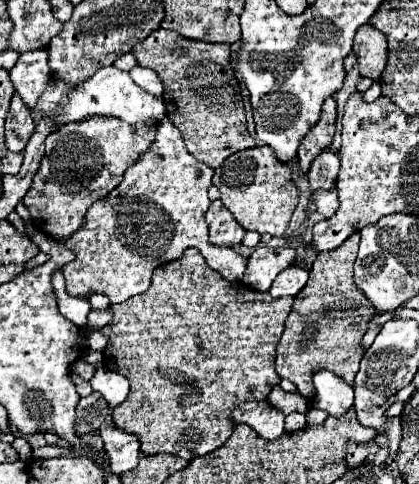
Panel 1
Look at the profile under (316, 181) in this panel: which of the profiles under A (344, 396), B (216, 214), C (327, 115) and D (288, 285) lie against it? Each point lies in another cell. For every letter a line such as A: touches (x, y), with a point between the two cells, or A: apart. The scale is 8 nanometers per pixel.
A: apart
B: apart
C: touches (314, 157)
D: apart

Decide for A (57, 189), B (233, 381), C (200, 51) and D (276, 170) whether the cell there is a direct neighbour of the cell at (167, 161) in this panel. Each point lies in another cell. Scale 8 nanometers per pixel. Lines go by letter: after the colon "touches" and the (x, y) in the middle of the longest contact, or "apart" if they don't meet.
A: touches (114, 187)
B: touches (177, 259)
C: touches (185, 144)
D: touches (212, 176)

